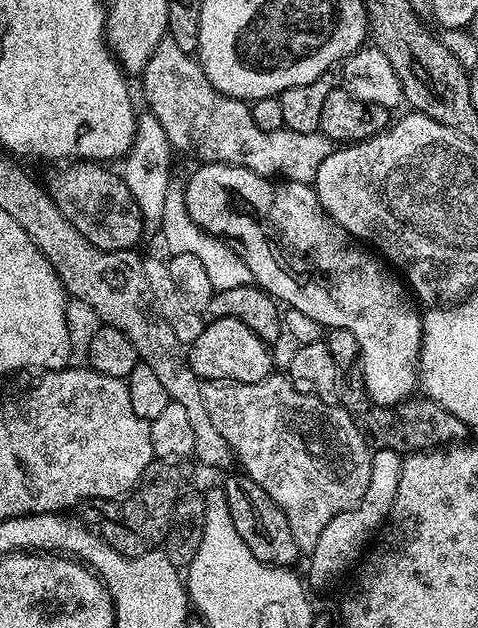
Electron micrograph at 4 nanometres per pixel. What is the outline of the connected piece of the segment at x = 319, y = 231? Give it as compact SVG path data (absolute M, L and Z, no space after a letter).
M203 163L192 173L191 180L186 181L185 190L189 215L196 225L227 243L249 267L254 282L272 299L283 305L288 303L290 310L305 313L305 317L313 317L320 328L349 329L357 337L363 367L361 378L372 403L391 407L416 394L419 350L423 347L420 308L413 302L408 288L398 278L395 280L390 275L392 272L362 242L328 217L312 184L276 181L228 163Z

